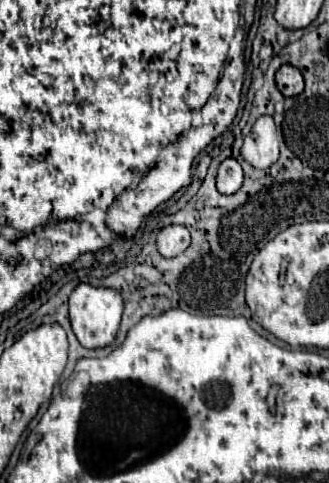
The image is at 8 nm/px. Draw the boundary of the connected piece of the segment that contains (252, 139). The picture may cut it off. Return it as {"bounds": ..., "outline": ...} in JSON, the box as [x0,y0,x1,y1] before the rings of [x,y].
{"bounds":[241,116,279,168],"outline":[[[261,116],[245,136],[241,156],[255,168],[269,168],[279,158],[279,132],[271,116]]]}

